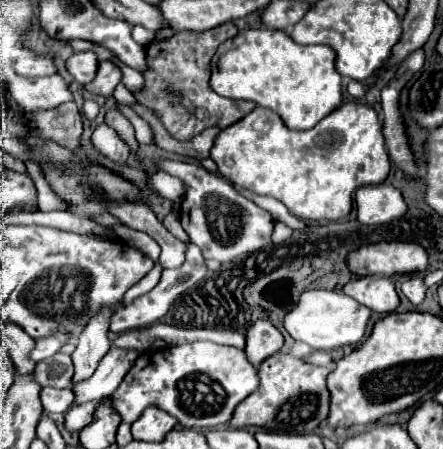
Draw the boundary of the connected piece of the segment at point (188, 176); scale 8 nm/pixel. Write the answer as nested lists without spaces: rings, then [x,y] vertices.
[[[162,160],[158,162],[158,166],[160,170],[176,178],[182,178],[184,184],[188,186],[186,196],[180,204],[180,222],[190,242],[202,250],[204,258],[230,262],[240,254],[252,254],[272,244],[272,230],[274,230],[276,218],[268,210],[256,206],[250,198],[238,194],[232,184],[204,170],[202,166],[194,166],[186,162]]]

